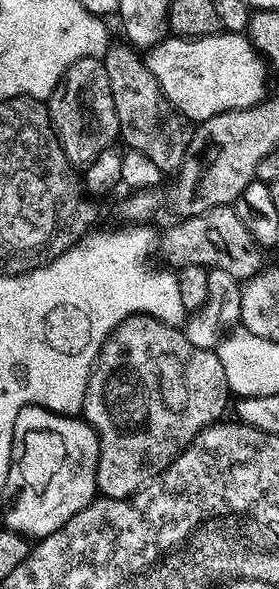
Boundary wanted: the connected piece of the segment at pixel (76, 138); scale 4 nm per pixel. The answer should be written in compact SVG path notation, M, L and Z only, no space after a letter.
M89 57L72 63L50 98L47 98L46 106L55 138L71 166L85 167L91 164L100 153L113 148L119 140L119 119L106 64L101 58Z

